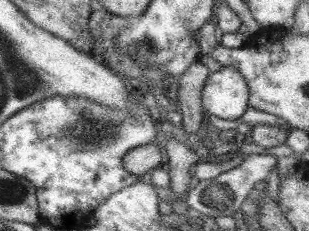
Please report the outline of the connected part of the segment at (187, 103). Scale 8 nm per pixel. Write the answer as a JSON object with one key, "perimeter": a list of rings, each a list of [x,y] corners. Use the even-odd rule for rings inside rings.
{"perimeter":[[[199,60],[187,68],[179,81],[177,81],[177,96],[179,112],[182,116],[182,129],[184,132],[197,132],[201,126],[202,102],[201,90],[205,85],[205,78],[210,75],[208,69]]]}

